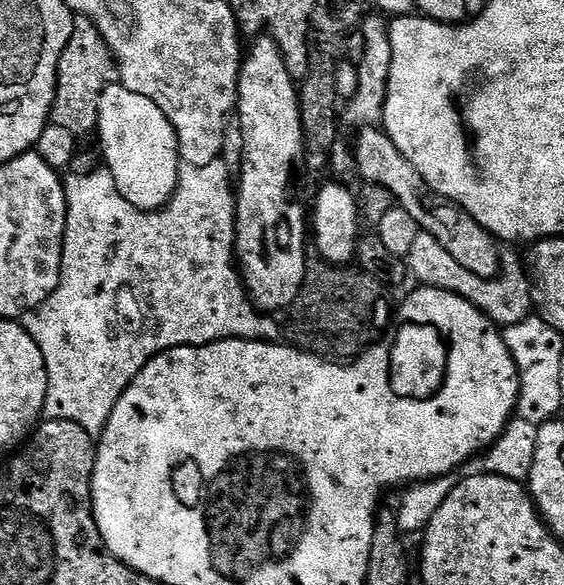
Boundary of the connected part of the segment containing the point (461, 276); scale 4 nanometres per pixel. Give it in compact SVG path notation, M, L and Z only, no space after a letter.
M420 232L413 248L409 248L405 261L410 277L416 278L416 283L448 290L469 300L500 328L516 326L521 324L521 320L532 317L531 280L524 263L520 259L518 262L511 254L502 255L499 277L473 276L473 272L469 272L469 268L461 268L461 264L457 264L457 260L453 260L453 256L449 256L449 252L445 252L445 248L441 248L433 236Z

